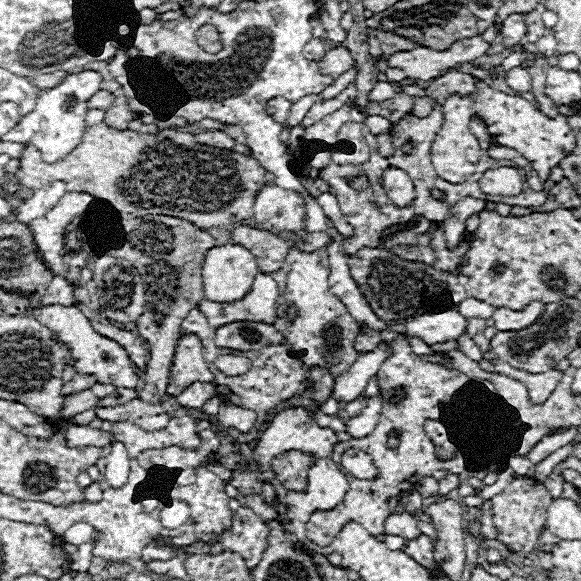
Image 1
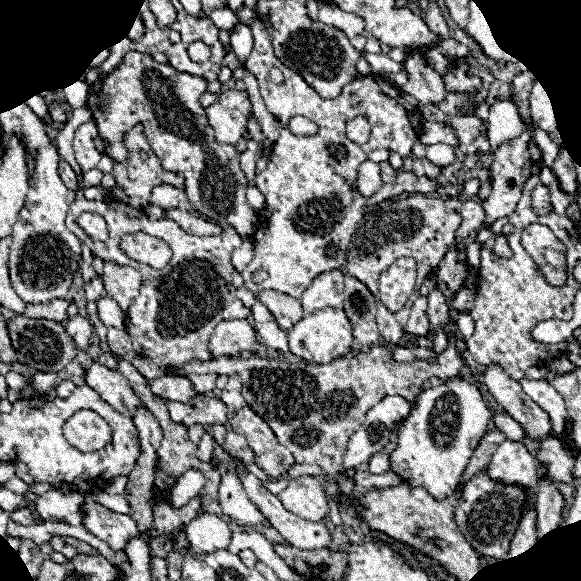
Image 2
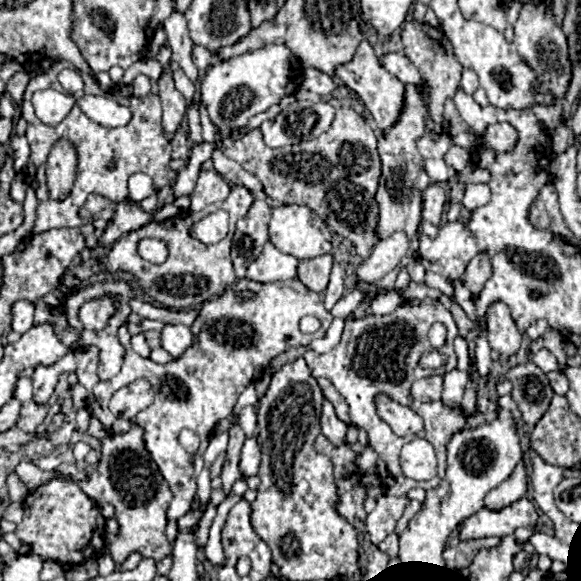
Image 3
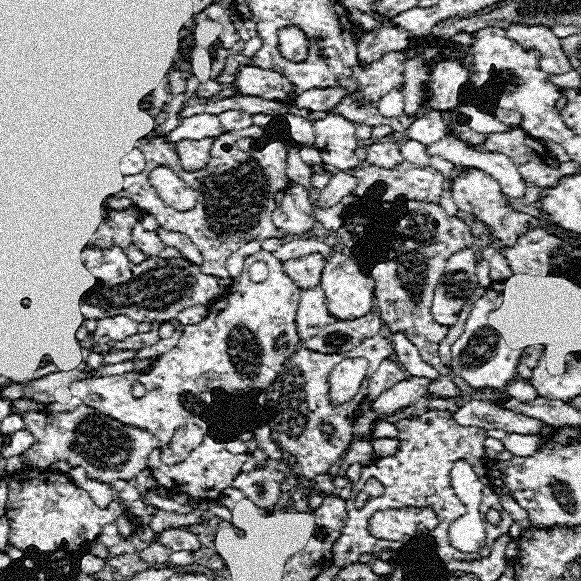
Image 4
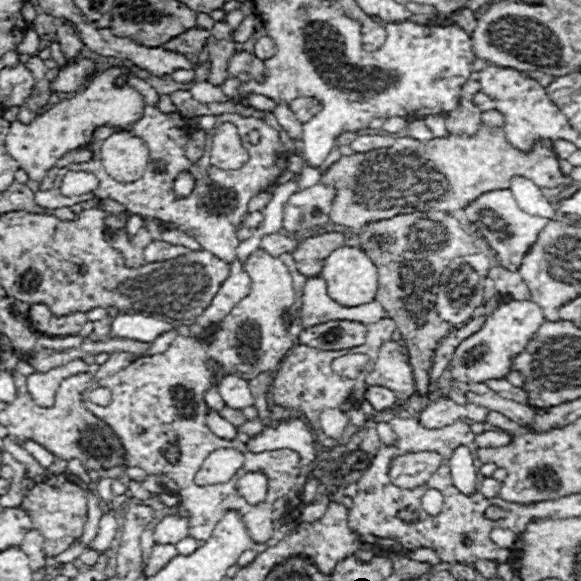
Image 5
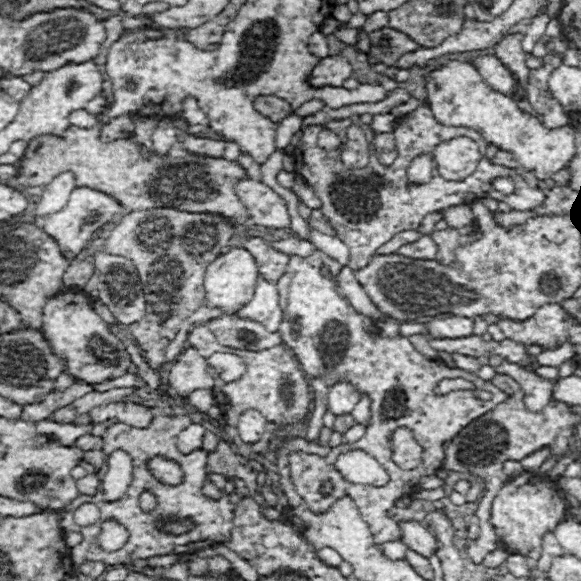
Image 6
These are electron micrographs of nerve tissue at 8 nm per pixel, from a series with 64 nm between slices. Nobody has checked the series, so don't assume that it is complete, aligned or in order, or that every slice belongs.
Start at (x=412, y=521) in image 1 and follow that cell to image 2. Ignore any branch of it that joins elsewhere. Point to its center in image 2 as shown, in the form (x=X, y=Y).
(x=439, y=24)

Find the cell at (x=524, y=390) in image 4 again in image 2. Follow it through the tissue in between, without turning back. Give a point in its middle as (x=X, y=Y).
(x=512, y=430)

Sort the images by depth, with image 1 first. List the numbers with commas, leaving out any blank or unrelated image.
1, 5, 6, 3, 4, 2

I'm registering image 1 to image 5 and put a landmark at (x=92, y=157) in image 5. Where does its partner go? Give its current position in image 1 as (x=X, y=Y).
(x=488, y=157)

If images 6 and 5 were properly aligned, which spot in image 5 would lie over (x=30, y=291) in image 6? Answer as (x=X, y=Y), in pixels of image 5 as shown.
(x=550, y=291)

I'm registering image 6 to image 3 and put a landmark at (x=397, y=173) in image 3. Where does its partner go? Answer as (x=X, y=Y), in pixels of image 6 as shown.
(x=170, y=187)

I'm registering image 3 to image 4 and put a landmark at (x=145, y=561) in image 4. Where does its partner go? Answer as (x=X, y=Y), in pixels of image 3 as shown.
(x=16, y=428)

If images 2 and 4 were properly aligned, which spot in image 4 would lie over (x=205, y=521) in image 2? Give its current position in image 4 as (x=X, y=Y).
(x=435, y=92)

